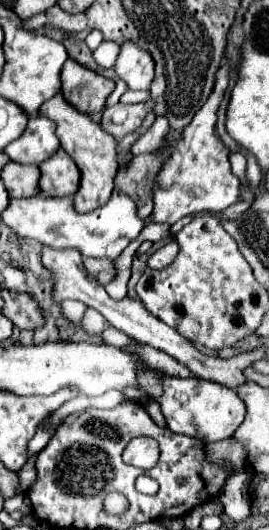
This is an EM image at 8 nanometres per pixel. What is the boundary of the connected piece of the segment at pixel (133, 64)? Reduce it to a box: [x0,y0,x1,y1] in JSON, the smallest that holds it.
[115,43,153,91]

